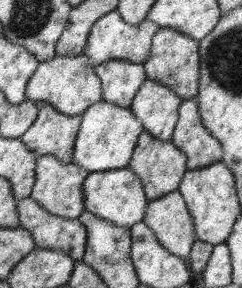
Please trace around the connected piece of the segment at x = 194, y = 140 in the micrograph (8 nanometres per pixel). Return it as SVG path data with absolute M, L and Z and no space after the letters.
M193 96L178 105L177 120L170 139L176 148L184 152L186 170L218 163L222 155L218 140L202 126L196 103L197 97Z

